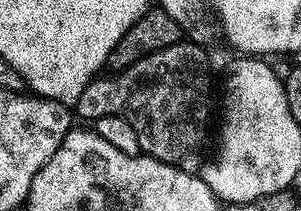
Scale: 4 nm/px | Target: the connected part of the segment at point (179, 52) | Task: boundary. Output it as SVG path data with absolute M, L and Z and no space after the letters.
M180 41L162 47L160 51L141 57L141 61L129 65L123 71L103 73L92 79L89 85L79 89L73 111L78 118L80 115L88 121L106 115L120 115L129 121L129 125L133 125L133 133L137 133L142 154L165 165L173 165L178 171L198 172L205 162L203 146L207 143L207 126L211 123L211 63L206 53L195 43Z

